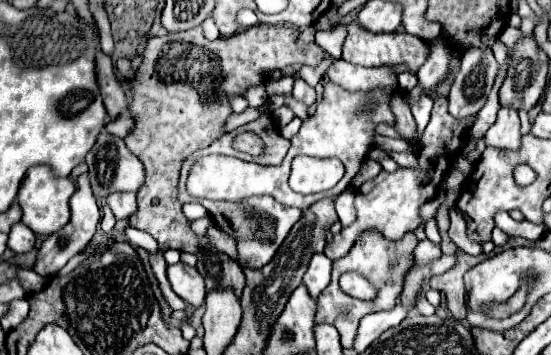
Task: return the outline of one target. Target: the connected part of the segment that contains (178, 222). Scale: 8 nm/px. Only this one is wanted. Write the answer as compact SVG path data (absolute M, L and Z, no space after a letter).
M258 24L230 38L220 36L210 42L202 28L192 28L178 34L150 38L144 50L144 62L132 82L130 116L136 126L126 136L126 146L146 168L146 184L138 192L138 212L130 218L130 226L148 232L160 244L160 252L150 256L152 270L160 282L163 297L172 310L184 310L184 300L178 300L166 274L163 253L166 248L188 250L198 258L198 272L206 280L208 290L236 288L242 294L244 274L236 260L218 252L208 236L198 236L190 228L190 220L178 202L178 178L182 162L196 150L208 148L214 140L226 134L226 120L232 114L230 96L242 96L244 90L264 84L270 70L284 70L290 64L316 66L322 62L318 44L310 44L304 52L296 48L298 30L288 26Z

